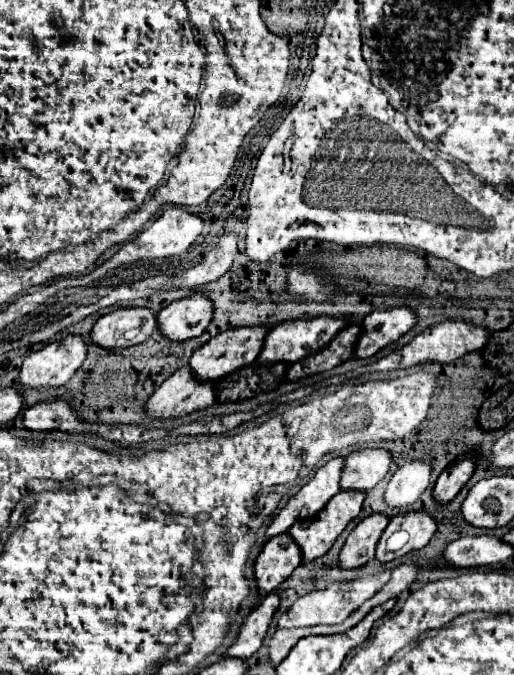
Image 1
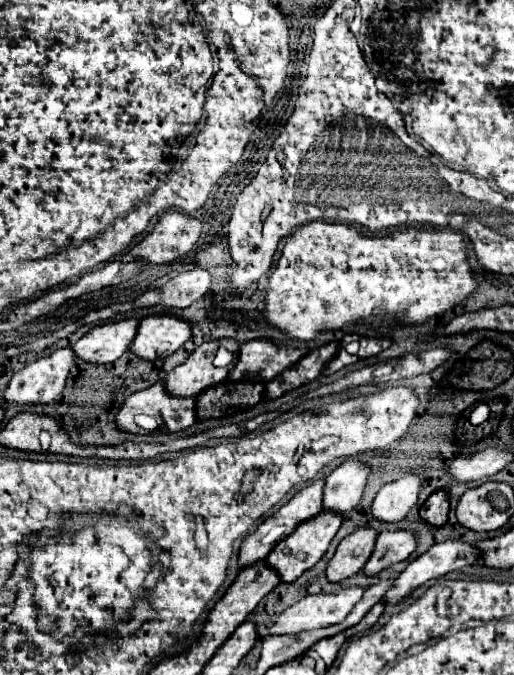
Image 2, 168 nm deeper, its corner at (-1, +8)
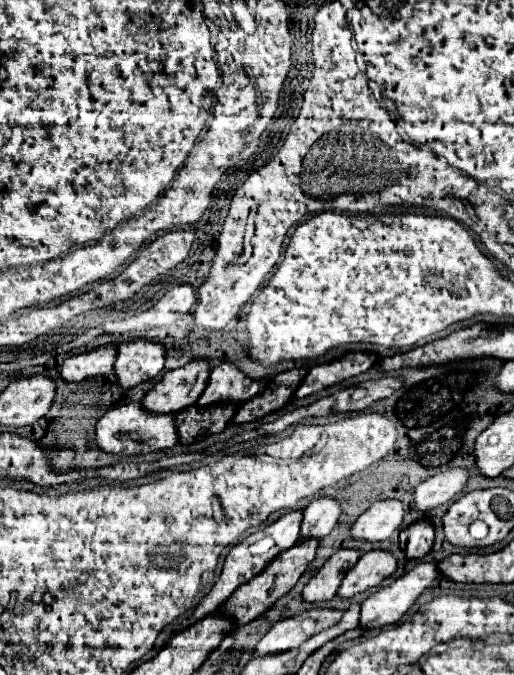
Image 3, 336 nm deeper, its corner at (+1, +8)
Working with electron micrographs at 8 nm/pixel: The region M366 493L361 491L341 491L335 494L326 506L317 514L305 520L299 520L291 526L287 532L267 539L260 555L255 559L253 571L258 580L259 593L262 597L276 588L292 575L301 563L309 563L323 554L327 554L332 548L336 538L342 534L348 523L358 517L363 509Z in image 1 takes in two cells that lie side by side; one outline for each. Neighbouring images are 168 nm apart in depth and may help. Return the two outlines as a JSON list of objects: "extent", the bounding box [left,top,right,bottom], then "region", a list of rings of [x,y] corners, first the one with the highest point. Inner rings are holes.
[{"extent":[287,491,366,563],"region":[[[361,491],[338,492],[317,514],[305,520],[299,520],[287,530],[289,536],[292,536],[293,540],[300,546],[303,563],[309,563],[309,560],[314,560],[328,553],[348,523],[360,514],[365,496],[366,493]]]},{"extent":[253,532,303,597],"region":[[[288,532],[267,539],[255,560],[253,571],[262,597],[276,591],[283,580],[303,563],[300,546]]]}]

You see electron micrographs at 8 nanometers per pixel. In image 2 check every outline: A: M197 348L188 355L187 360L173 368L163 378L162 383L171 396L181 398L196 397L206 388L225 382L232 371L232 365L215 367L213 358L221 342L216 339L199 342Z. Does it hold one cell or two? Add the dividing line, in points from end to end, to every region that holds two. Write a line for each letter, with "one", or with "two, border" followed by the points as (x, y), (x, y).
A: one

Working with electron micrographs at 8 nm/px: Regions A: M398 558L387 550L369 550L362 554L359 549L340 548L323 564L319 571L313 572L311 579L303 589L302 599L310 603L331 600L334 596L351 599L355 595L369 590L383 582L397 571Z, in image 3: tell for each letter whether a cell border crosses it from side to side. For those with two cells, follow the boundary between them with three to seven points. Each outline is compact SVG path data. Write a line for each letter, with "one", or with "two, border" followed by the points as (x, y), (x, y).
A: two, border (361, 553), (358, 560), (341, 580), (335, 593), (336, 595)

